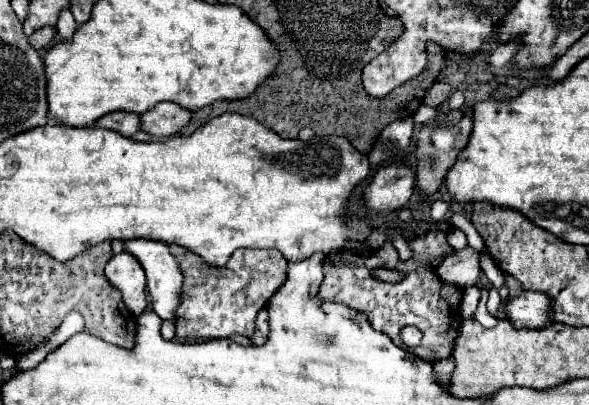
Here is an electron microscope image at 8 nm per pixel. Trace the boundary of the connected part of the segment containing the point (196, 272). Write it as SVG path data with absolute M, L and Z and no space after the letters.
M169 244L171 254L175 256L185 280L181 288L181 304L177 306L175 316L175 334L179 340L213 340L213 338L229 338L231 334L251 336L255 330L255 318L261 308L265 308L267 300L281 288L287 276L287 260L277 250L249 250L239 248L227 266L215 268L207 266L199 256L189 252L187 248L181 248L177 244Z

